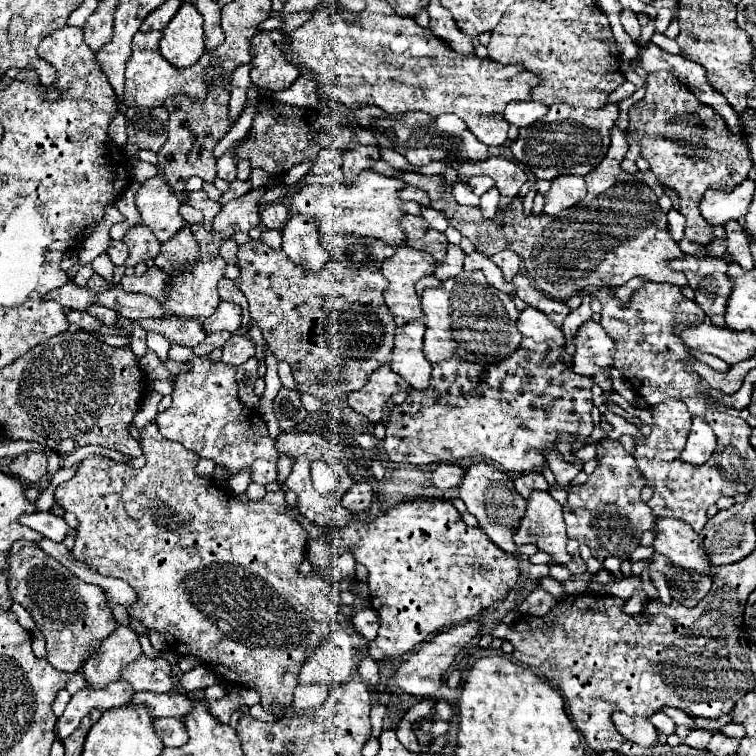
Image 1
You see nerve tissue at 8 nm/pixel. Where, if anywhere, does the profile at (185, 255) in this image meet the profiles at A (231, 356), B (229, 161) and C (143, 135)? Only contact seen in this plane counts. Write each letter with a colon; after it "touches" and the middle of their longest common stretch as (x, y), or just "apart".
A: apart
B: apart
C: apart

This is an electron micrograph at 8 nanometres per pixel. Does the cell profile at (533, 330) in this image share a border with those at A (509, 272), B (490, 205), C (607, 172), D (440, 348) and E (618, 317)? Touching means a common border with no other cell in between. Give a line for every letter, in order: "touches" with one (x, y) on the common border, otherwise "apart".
A: apart
B: apart
C: touches (546, 315)
D: touches (517, 326)
E: apart

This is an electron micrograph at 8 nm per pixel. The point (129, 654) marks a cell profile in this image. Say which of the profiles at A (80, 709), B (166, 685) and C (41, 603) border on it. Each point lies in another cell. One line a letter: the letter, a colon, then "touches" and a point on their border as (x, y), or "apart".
A: touches (101, 686)
B: touches (127, 664)
C: touches (99, 644)

